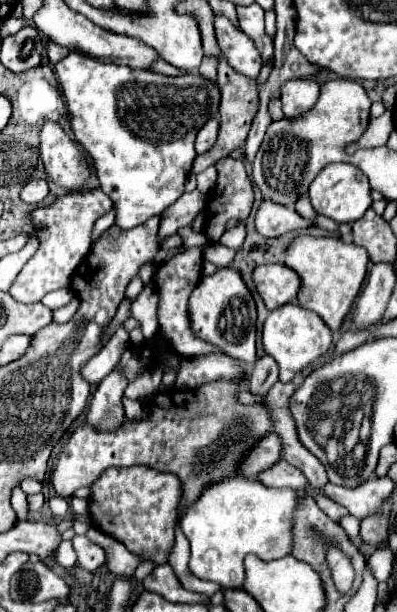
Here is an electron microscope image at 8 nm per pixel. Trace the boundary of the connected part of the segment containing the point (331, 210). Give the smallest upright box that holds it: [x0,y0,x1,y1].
[309,164,371,222]

